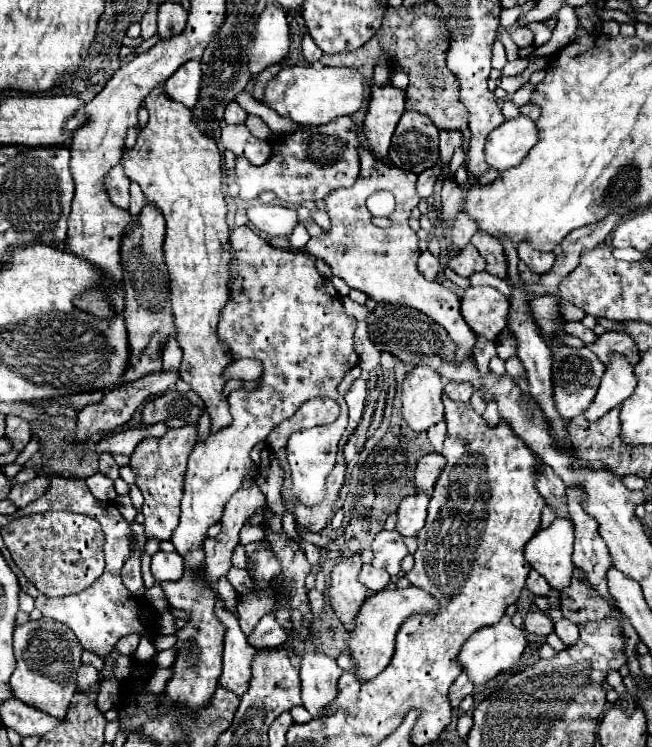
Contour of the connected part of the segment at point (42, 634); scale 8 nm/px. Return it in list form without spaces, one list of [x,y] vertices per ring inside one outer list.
[[[53,619],[29,621],[15,627],[13,637],[17,669],[11,675],[13,695],[29,705],[53,705],[53,709],[69,709],[75,693],[75,671],[81,667],[83,647],[71,633],[71,629]]]

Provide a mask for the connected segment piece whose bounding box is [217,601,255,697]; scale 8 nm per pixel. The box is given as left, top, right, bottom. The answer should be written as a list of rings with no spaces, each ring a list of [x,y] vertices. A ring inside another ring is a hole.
[[[223,601],[217,605],[217,615],[227,625],[223,673],[219,677],[219,685],[241,697],[251,681],[251,661],[255,657],[255,649],[247,645],[247,637],[241,631],[239,621],[227,611]]]

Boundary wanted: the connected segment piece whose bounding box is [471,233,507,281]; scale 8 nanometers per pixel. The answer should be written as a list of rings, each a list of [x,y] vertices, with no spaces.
[[[475,233],[471,243],[477,247],[481,257],[487,259],[487,273],[507,281],[507,257],[505,257],[503,245],[497,243],[497,239],[487,233],[483,233],[483,235]]]

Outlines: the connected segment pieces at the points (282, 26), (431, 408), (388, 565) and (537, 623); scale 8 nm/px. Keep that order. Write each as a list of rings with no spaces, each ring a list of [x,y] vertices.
[[[277,5],[267,7],[259,17],[247,47],[251,75],[257,75],[269,65],[283,61],[289,53],[289,43],[287,13]]]
[[[413,367],[403,381],[401,415],[409,429],[421,433],[443,421],[443,381],[431,369]]]
[[[381,531],[371,545],[373,551],[373,567],[383,567],[391,577],[401,571],[401,559],[407,555],[407,547],[403,537],[397,531]]]
[[[529,611],[525,615],[525,629],[533,635],[541,635],[541,637],[547,637],[549,633],[553,633],[555,629],[555,623],[547,617],[547,613],[543,611]]]

